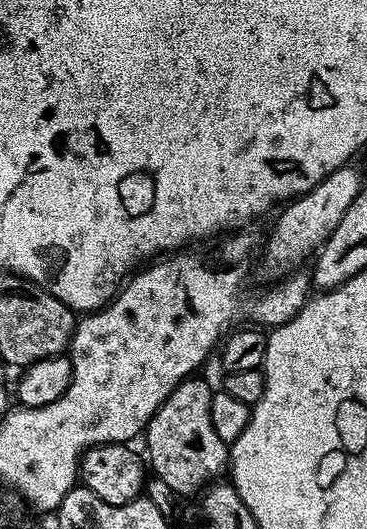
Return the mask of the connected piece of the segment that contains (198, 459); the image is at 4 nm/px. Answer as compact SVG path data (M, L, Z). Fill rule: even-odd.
M193 375L166 398L148 424L147 460L151 472L165 483L170 483L170 487L178 495L199 494L205 486L215 482L219 478L216 476L223 469L225 472L229 464L229 446L218 439L218 431L214 431L214 423L210 423L210 399L213 392L213 386L208 386L200 375Z

